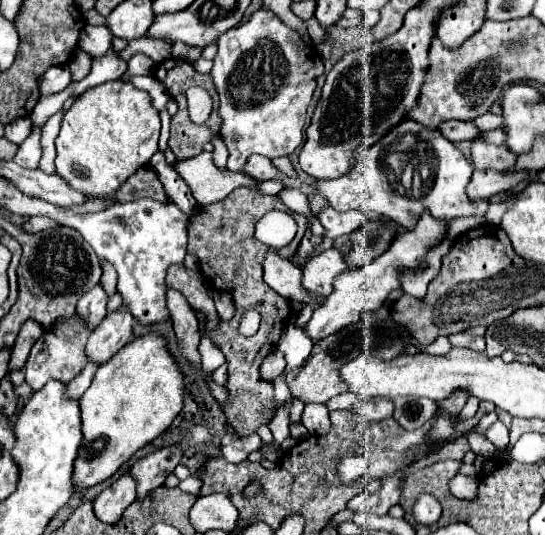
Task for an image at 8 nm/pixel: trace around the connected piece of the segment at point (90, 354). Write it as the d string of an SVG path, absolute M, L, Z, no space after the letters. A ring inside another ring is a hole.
M119 307L115 313L107 313L107 317L101 321L101 325L87 339L87 359L89 359L89 363L103 365L123 345L127 345L131 341L133 323L135 321L125 307L123 309Z

